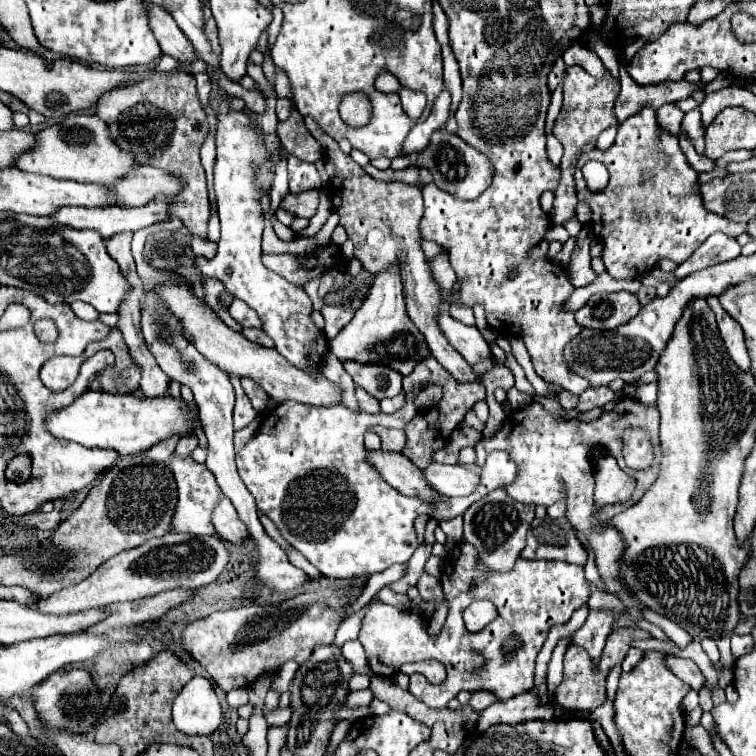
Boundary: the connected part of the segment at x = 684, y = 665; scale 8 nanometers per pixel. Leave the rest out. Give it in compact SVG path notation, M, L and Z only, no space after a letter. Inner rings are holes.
M666 656L666 666L672 674L682 678L686 684L692 686L692 690L700 690L704 684L704 676L698 670L698 666L688 660L688 658L678 658L678 656Z

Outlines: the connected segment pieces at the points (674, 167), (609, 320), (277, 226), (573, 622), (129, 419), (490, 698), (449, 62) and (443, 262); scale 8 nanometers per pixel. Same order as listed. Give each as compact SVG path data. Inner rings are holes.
M646 106L640 114L630 116L618 126L618 136L612 148L596 148L578 158L578 200L586 200L592 206L592 232L604 244L602 260L612 278L640 278L664 258L682 264L710 234L724 232L728 236L740 236L746 230L746 224L732 222L704 208L698 174L686 162L682 150L676 148L672 156L664 152L660 134L662 128L656 124L656 108ZM586 160L600 160L610 172L610 182L602 194L590 194L586 190L580 172ZM642 212L660 212L660 222L640 222Z
M630 292L594 294L584 308L576 312L576 322L584 328L614 330L626 324L640 310L640 302Z
M275 213L270 216L270 222L272 222L272 226L274 226L274 232L276 232L276 236L280 238L280 240L294 240L296 238L296 232L292 230L292 228L288 228L288 226L284 226L282 222L278 222L276 220Z
M584 604L582 608L578 608L576 610L576 614L570 618L570 622L568 622L568 626L570 626L570 630L572 630L572 634L574 634L574 630L580 630L582 626L584 626L584 622L586 622L586 614L588 614L588 604Z
M86 390L80 398L72 404L52 410L46 414L46 428L52 436L82 444L86 448L112 448L118 454L138 454L148 450L160 440L166 440L170 434L188 434L192 432L192 422L188 420L186 412L194 414L186 402L178 402L172 396L166 398L136 398L126 394L106 394L98 390Z
M474 692L472 694L472 698L470 698L470 706L476 710L476 712L480 712L480 710L484 710L484 708L488 708L492 702L496 702L496 698L494 698L494 694L488 694L488 692Z
M442 46L442 58L444 58L444 86L454 94L452 112L456 112L456 106L462 98L462 80L460 80L460 72L458 72L458 62L456 62L450 46Z
M442 252L442 254L434 256L434 258L430 258L428 260L428 268L430 268L430 274L432 274L434 282L440 286L442 292L446 292L446 290L450 290L454 286L456 274L454 274L454 270L450 266L448 252Z

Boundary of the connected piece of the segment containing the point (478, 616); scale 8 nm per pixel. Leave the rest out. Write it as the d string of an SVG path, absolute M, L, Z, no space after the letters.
M474 600L463 612L466 628L470 632L482 630L494 618L496 618L496 608L490 602L486 602L486 600Z

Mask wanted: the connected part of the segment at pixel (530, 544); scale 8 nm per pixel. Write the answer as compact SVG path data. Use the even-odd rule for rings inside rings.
M534 518L528 530L526 548L520 552L526 560L562 560L584 566L588 552L576 536L576 528L566 520Z

